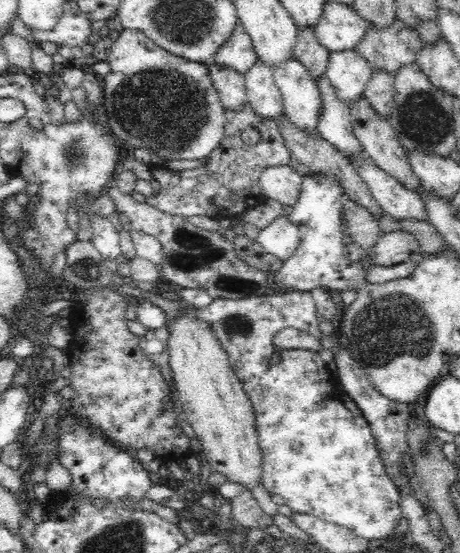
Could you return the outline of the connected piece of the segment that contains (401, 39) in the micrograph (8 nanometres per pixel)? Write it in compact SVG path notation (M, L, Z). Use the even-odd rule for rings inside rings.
M395 18L395 22L387 28L375 28L369 24L365 38L355 48L373 70L395 75L403 66L409 66L416 62L417 54L421 52L423 44L424 42L416 30Z

